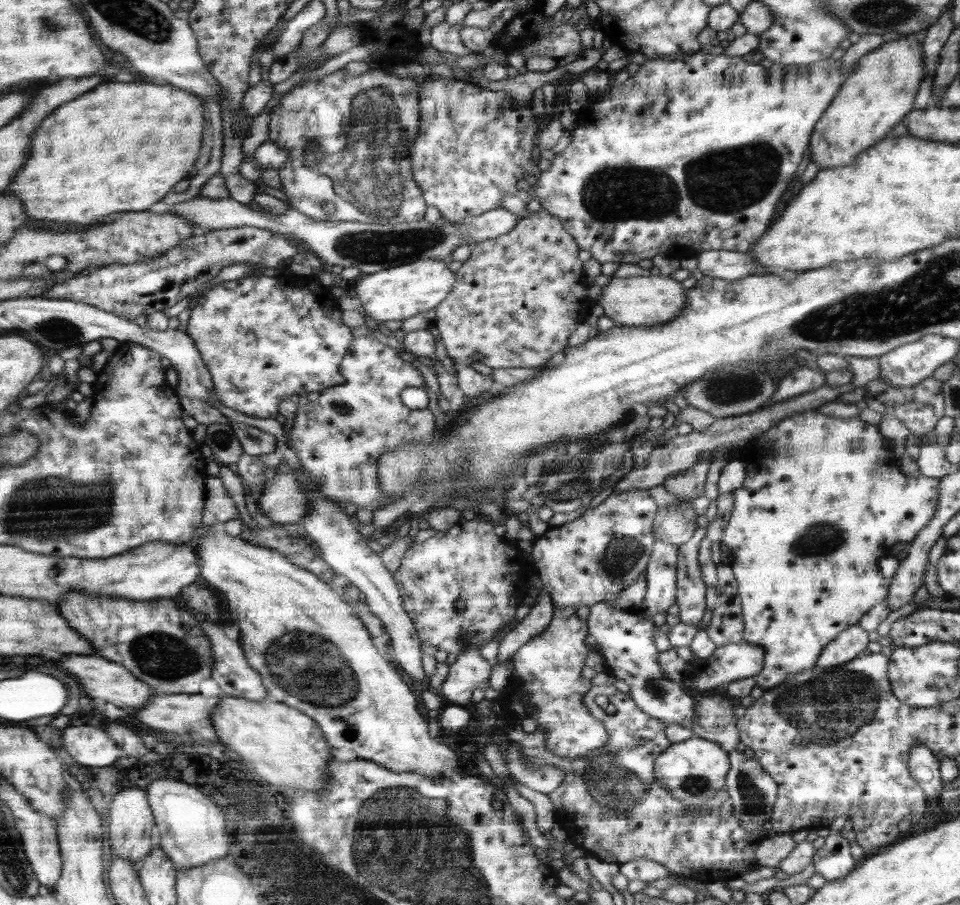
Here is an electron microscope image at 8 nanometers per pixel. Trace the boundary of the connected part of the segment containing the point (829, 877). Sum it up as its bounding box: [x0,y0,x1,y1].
[814,836,854,882]

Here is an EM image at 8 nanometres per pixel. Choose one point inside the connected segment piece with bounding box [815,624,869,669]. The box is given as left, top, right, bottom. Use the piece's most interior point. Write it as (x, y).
(850, 643)

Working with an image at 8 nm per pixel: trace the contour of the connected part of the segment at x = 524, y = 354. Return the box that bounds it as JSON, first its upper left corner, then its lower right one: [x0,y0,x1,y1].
[434,209,597,368]

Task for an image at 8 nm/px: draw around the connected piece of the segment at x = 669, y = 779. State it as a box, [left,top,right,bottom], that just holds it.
[655,737,730,805]

